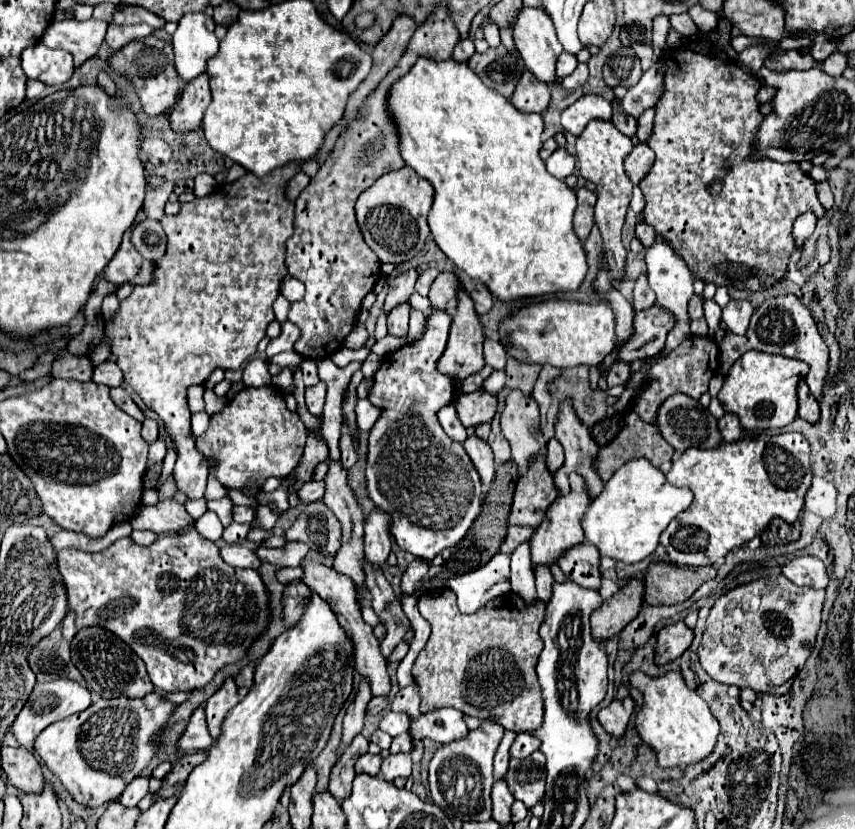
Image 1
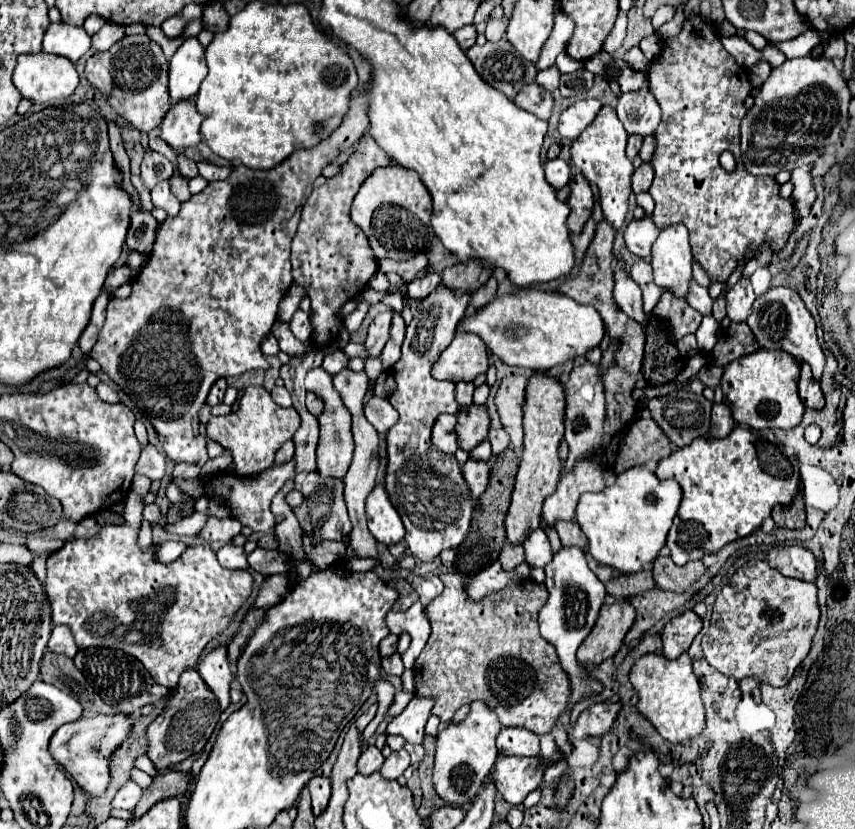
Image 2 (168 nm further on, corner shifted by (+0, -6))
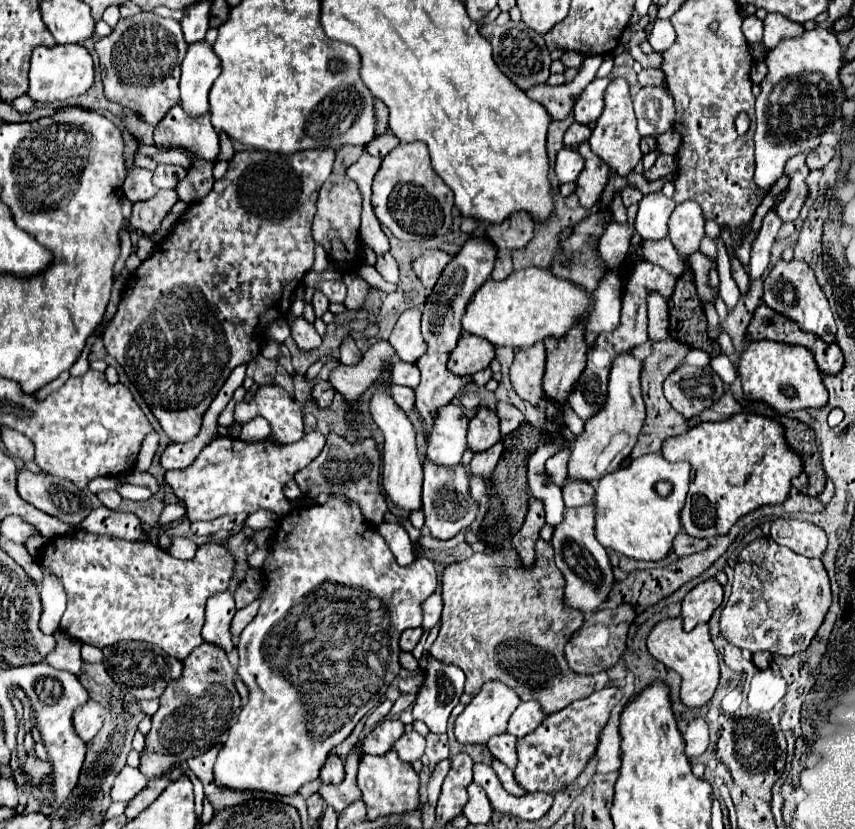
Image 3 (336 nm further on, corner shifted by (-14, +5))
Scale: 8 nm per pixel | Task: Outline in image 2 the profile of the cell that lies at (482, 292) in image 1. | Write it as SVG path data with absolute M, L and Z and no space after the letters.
M489 277L489 281L485 285L481 285L473 295L471 295L471 303L475 309L481 309L485 305L489 305L495 299L495 291L497 291L497 281L495 277Z

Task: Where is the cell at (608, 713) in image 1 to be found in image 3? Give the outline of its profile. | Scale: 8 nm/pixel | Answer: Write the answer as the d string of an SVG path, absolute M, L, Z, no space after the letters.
M603 688L593 692L587 698L571 702L571 706L547 714L543 724L535 728L535 732L517 740L517 766L513 770L517 784L525 792L547 792L557 794L565 790L575 778L583 772L587 762L593 758L597 750L597 736L601 734L603 726L607 724L613 708L621 702L623 690L621 688Z

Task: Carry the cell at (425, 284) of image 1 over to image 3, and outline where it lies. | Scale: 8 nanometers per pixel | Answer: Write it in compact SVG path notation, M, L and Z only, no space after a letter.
M437 248L425 250L419 258L413 260L413 272L421 280L421 284L431 290L449 260L451 260L451 256L445 250L437 250Z

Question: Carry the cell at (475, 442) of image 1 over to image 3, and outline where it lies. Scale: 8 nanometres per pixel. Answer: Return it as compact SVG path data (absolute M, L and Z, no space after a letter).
M471 476L471 480L469 480L469 492L471 492L471 498L473 498L475 502L479 502L479 500L487 494L487 484L485 484L485 480L479 478L479 476Z

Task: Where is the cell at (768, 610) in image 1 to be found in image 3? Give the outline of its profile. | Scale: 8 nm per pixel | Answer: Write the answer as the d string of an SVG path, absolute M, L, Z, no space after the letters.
M769 536L757 538L737 558L731 596L721 610L721 634L749 652L767 650L777 656L793 656L809 646L829 606L829 576L821 560L799 556Z

